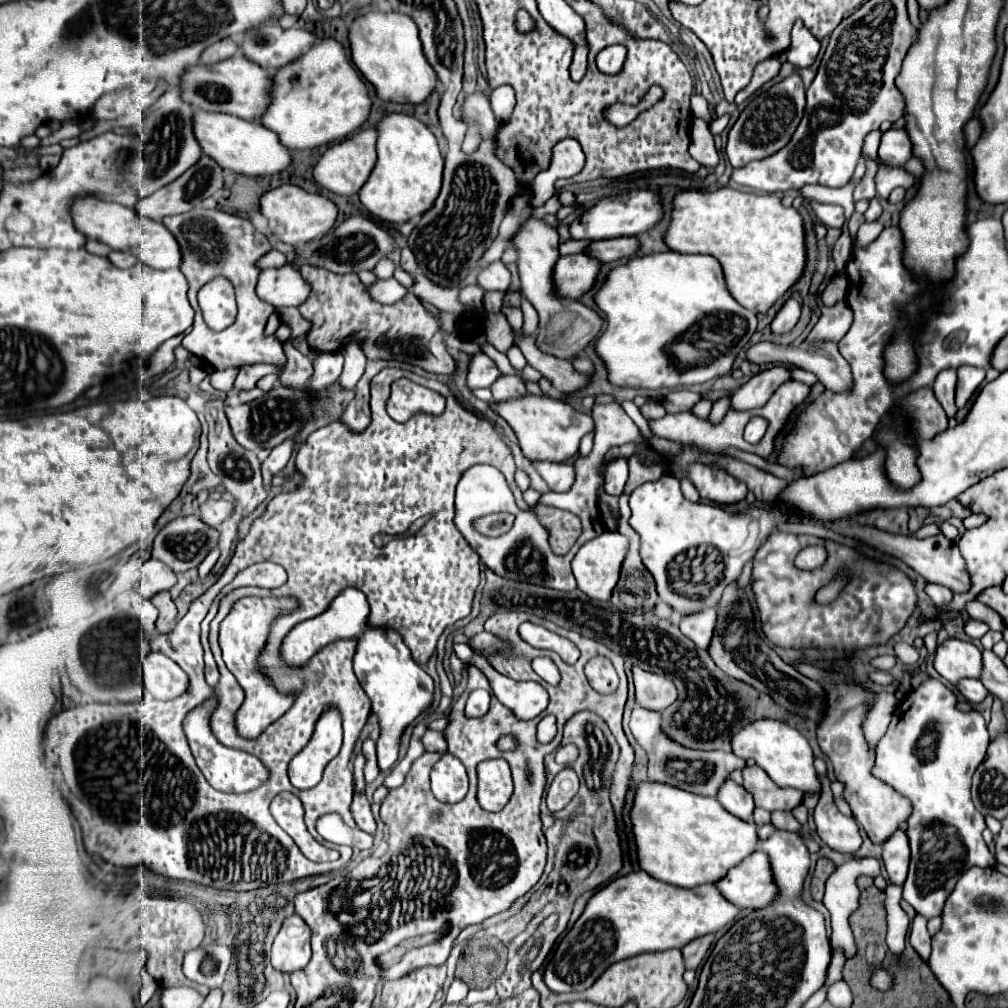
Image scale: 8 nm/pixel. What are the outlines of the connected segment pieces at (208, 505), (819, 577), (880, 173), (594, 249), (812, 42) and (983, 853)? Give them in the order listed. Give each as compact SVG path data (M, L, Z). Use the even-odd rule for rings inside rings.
M207 500L203 506L201 506L201 518L205 524L213 526L213 528L219 528L231 514L233 514L233 502L229 500Z
M773 532L753 558L753 594L761 612L763 632L771 644L793 650L799 650L801 646L817 646L819 650L839 652L845 648L863 650L885 644L905 626L917 600L915 588L903 572L875 564L849 546L815 536L783 532ZM807 546L823 546L827 550L827 562L811 572L799 572L793 566L793 558ZM839 574L849 574L849 582L843 586L839 596L829 604L815 604L815 592Z
M879 166L875 176L877 196L888 199L894 188L913 188L915 186L915 176L907 174L903 168L889 168L889 166Z
M609 238L609 240L597 240L589 242L587 254L599 262L613 262L621 258L629 258L639 250L639 242L635 238Z
M796 20L791 30L791 46L785 50L789 64L813 64L819 54L819 40L803 25L802 20Z
M927 678L895 710L885 736L877 744L873 774L891 784L899 794L913 802L907 834L911 844L909 876L903 884L903 898L925 918L939 916L957 880L971 866L993 866L995 856L983 842L985 818L971 802L971 776L983 762L989 732L977 710L961 712L955 708L955 694L939 680ZM935 730L933 758L925 758L921 738Z

